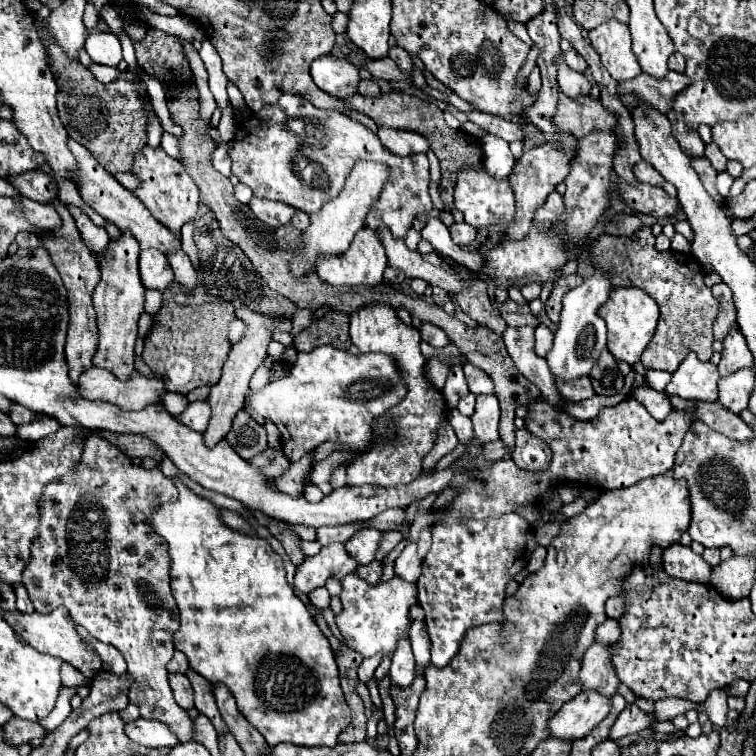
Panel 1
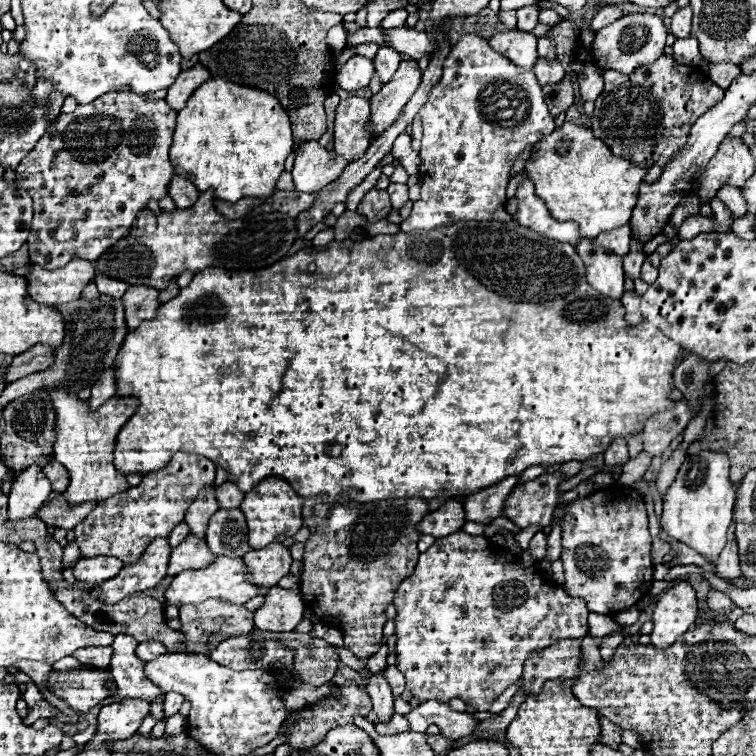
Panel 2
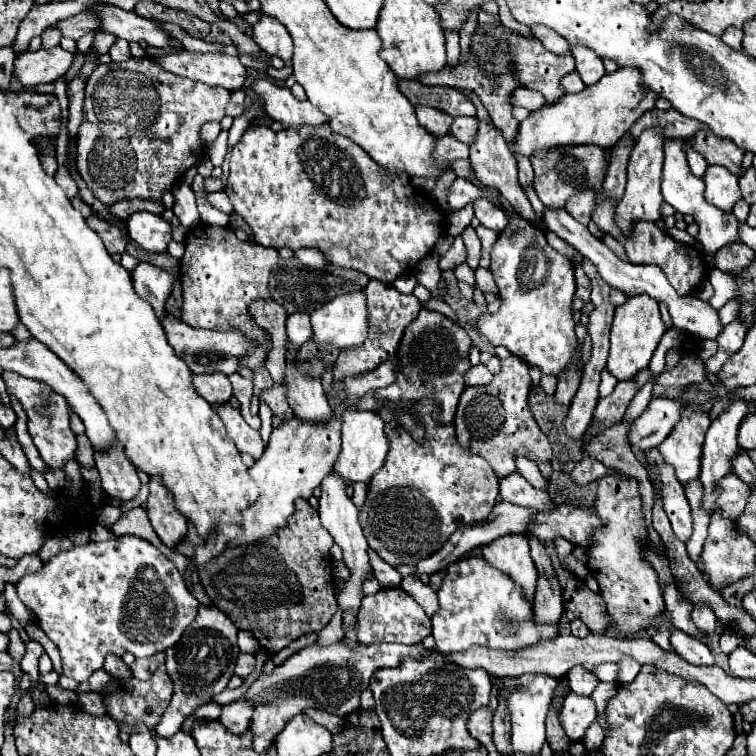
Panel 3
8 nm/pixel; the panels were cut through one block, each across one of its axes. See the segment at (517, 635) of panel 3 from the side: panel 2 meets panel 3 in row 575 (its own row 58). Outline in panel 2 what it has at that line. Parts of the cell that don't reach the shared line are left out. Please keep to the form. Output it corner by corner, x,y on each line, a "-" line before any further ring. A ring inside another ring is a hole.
466,34
452,46
448,58
444,60
444,74
418,114
424,126
420,148
422,196
414,202
410,218
400,224
402,232
452,226
454,220
490,222
494,210
506,204
506,186
514,160
524,152
524,148
534,146
554,130
554,120
546,110
534,72
518,70
518,66
506,62
506,58
498,52
490,50
488,42
476,34

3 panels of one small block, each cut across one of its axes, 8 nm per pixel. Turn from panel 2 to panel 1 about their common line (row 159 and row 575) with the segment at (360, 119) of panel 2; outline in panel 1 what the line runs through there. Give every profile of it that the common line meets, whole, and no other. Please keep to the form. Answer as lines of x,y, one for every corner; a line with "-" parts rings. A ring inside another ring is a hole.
356,572
346,574
340,580
340,584
342,584
340,600
344,610
342,614
336,616
336,624
348,648
356,650
364,658
370,658
376,654
380,654
382,658
392,658
396,652
398,640
408,638
408,632
410,632
408,608
416,604
416,598
418,598
416,584
394,576
374,586
374,584
366,584
366,580
362,580

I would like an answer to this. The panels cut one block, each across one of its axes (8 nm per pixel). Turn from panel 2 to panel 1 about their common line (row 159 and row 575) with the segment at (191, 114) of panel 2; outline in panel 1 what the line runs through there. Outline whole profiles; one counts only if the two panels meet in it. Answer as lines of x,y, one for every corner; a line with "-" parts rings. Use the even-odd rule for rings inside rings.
172,476
174,486
178,488
180,496
176,502
164,502
152,508
152,528
156,534
160,534
170,550
170,560
172,560
172,568
170,568
170,588
172,594
176,598
176,604
180,608
180,628
174,634
174,646
184,652
188,656
190,668
196,670
198,674
202,674
208,682
212,684
226,684
230,688
230,692
236,698
238,710
246,716
246,720
258,728
258,732
266,738
268,746
276,746
280,742
290,742
290,744
298,744
298,746
334,746
338,742
338,734
352,722
352,712
344,700
342,688
340,688
340,680
338,680
338,666
334,660
334,652
330,650
330,642
328,638
322,634
322,630
316,626
314,618
310,616
306,604
294,594
292,586
286,580
286,570
284,570
284,560
272,550
270,542
266,538
260,536
250,536
250,534
242,534
240,530
234,530
230,526
224,524
222,516
220,516
220,506
216,506
212,500
198,496
196,492
192,492
180,476

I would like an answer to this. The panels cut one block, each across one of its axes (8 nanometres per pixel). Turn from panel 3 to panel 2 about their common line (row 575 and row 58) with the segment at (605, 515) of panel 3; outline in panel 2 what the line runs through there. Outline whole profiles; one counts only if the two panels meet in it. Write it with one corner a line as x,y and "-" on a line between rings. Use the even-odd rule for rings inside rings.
628,14
612,22
610,26
604,26
596,32
594,44
592,44
592,60
598,68
604,70
618,70
622,74
630,74
642,64
654,62
658,56
662,56
662,50
666,46
666,26
660,16
654,14
-
646,16
646,18
638,18

